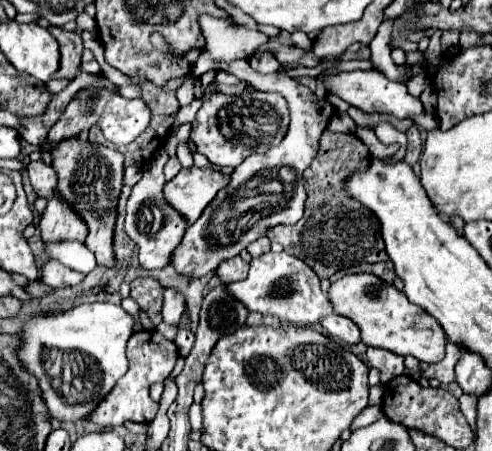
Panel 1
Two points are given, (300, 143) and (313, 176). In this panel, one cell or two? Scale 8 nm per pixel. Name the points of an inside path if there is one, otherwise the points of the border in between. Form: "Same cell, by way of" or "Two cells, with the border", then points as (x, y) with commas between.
Two cells, with the border (290, 226), (297, 224), (304, 216), (307, 193), (303, 182), (303, 172), (311, 165), (314, 155), (318, 152), (320, 137), (326, 131)

